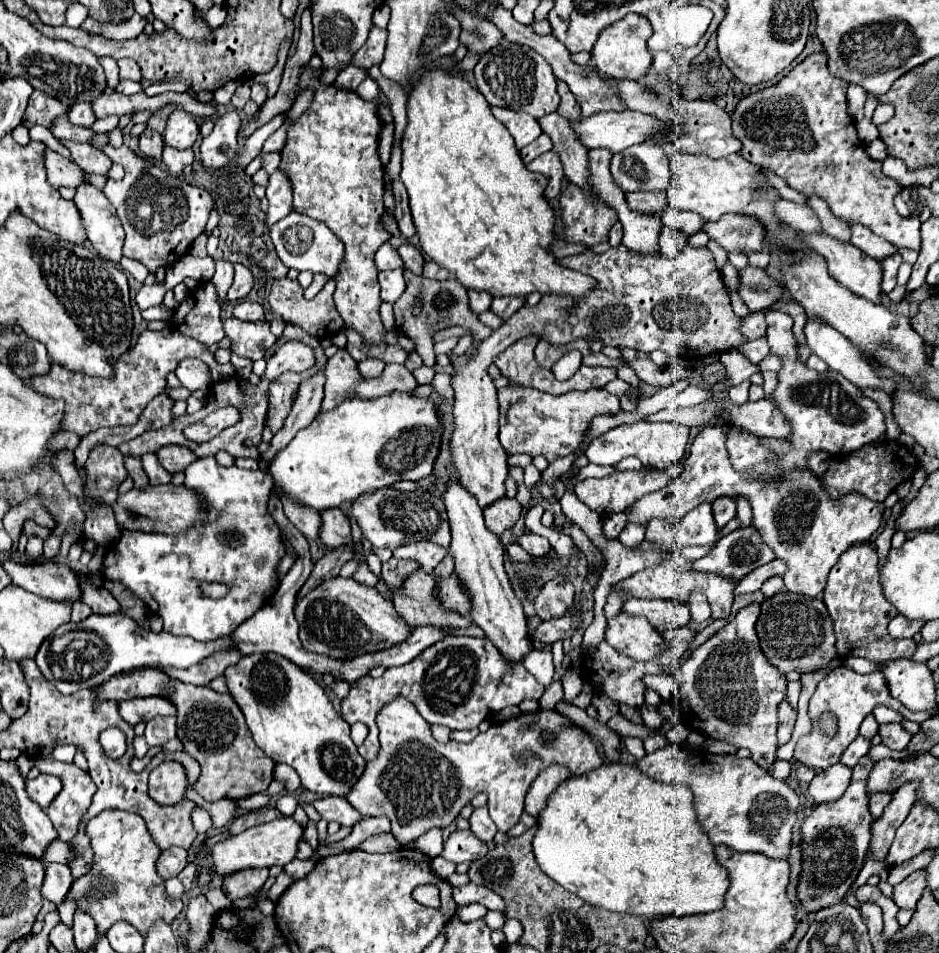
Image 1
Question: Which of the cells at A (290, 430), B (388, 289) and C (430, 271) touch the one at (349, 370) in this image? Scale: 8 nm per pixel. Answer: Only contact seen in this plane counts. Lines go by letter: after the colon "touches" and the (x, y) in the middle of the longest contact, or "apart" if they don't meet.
A: touches (322, 390)
B: apart
C: apart

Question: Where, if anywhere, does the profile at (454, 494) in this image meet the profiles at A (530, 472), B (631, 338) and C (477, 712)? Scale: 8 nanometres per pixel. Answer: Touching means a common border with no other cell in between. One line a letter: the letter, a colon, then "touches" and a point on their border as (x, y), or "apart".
A: apart
B: touches (471, 493)
C: touches (501, 654)

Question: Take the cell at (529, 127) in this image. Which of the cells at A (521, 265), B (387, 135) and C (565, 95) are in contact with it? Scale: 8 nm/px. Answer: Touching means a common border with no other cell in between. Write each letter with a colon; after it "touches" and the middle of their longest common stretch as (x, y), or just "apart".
A: touches (505, 129)
B: apart
C: apart

